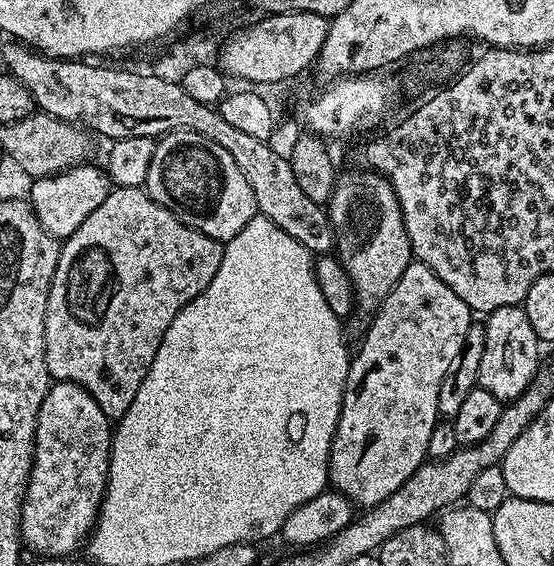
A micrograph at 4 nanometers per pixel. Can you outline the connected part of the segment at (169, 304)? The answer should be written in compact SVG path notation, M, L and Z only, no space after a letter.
M112 188L105 203L101 203L101 207L97 207L97 211L93 211L93 215L89 215L89 219L85 219L85 223L81 223L81 227L77 227L77 231L73 231L73 235L69 235L62 242L59 250L57 271L53 275L49 303L45 311L45 363L49 375L55 381L75 383L85 391L89 391L89 395L93 395L93 399L97 399L97 407L101 407L101 411L105 411L108 419L123 417L125 411L129 411L129 407L137 395L137 387L141 387L141 383L153 363L153 355L157 355L157 347L161 347L161 339L165 335L165 331L169 331L169 323L173 323L175 316L192 299L201 295L205 291L205 287L209 287L213 275L217 275L217 267L221 267L221 259L223 258L223 246L224 242L215 241L209 235L181 223L181 219L177 219L168 209L158 205L147 194L146 188Z

